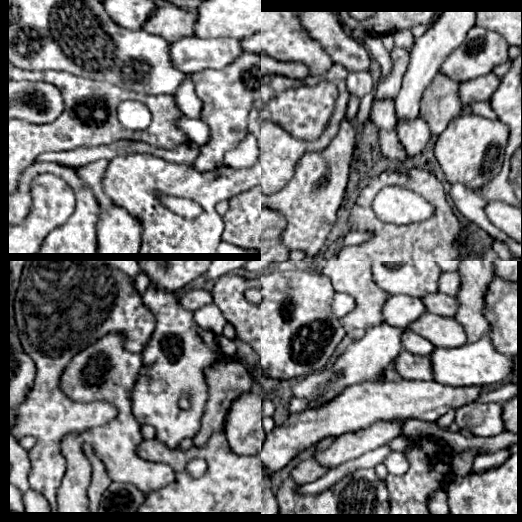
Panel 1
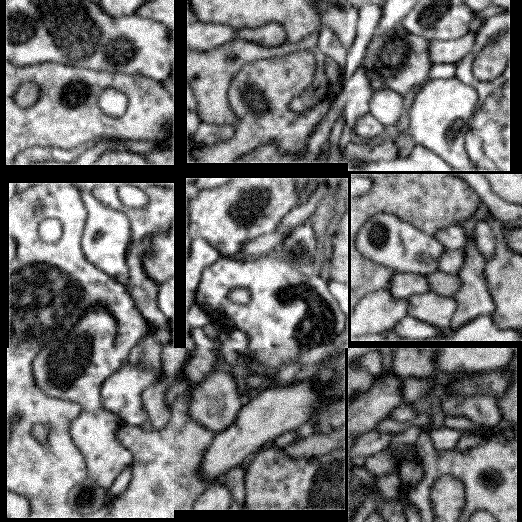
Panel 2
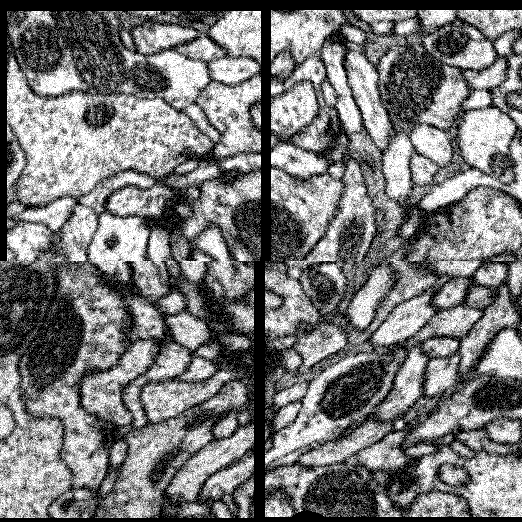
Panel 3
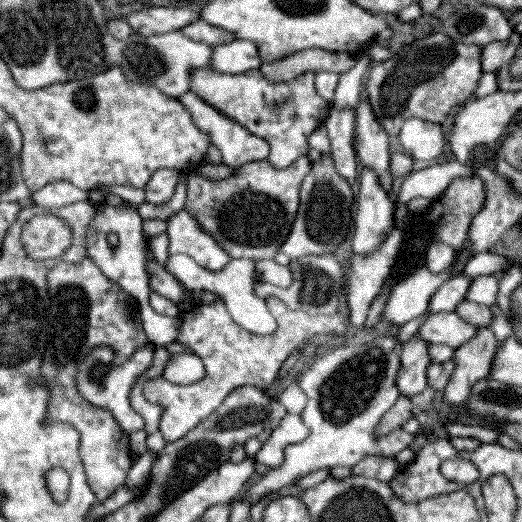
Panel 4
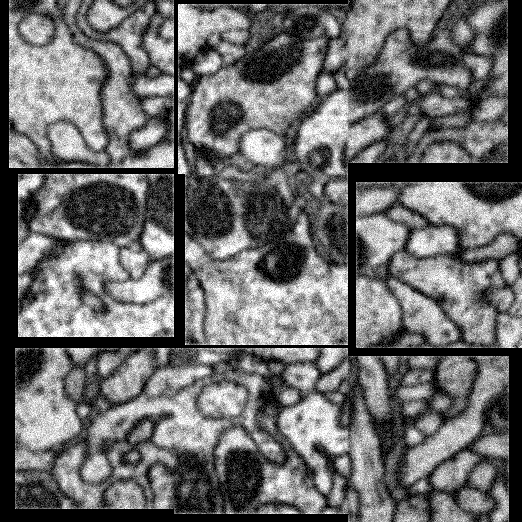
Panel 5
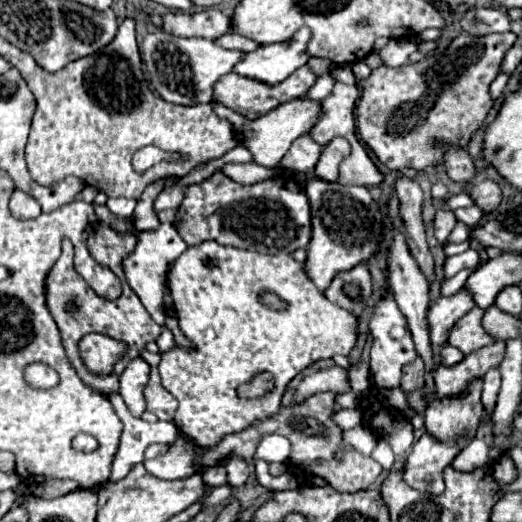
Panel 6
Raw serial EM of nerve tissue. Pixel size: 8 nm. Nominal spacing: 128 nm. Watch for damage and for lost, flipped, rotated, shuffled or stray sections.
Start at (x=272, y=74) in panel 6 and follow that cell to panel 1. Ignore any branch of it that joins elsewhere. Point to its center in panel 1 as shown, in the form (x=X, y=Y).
(x=191, y=54)

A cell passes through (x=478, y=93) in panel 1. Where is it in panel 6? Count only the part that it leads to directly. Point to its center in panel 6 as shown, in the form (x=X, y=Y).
(x=516, y=55)

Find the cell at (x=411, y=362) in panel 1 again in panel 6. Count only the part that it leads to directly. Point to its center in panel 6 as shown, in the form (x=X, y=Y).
(x=449, y=382)

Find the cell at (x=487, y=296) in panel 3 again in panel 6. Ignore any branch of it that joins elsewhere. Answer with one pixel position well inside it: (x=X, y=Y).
(x=503, y=326)

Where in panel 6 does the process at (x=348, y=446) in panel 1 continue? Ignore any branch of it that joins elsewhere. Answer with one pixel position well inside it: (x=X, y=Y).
(x=442, y=317)

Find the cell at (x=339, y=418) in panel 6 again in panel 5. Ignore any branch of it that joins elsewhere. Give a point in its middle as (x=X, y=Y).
(x=481, y=65)

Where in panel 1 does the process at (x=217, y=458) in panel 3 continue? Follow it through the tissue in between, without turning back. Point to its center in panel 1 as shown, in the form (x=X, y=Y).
(x=361, y=405)

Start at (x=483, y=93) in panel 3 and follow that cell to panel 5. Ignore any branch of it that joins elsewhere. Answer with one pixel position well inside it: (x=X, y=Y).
(x=326, y=86)

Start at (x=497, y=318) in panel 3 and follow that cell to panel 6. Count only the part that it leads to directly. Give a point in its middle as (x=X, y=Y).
(x=456, y=421)

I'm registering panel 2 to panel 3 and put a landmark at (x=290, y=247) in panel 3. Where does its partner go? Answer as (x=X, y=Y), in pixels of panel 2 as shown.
(x=272, y=215)

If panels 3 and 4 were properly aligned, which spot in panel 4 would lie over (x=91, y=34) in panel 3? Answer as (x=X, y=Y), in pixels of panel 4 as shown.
(x=72, y=25)

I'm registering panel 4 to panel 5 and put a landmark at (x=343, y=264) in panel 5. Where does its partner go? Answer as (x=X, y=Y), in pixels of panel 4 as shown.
(x=159, y=93)

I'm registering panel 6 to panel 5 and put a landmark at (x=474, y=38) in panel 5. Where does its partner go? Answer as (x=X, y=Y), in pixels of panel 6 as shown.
(x=320, y=397)

